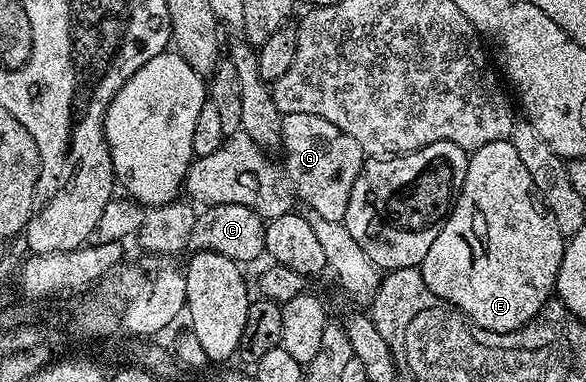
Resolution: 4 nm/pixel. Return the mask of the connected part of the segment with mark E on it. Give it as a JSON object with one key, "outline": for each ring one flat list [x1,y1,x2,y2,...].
{"outline":[[503,139,482,145,469,154,466,181,460,195,418,270,435,295,458,308,476,326,487,331,510,333,525,327,553,298,565,242,558,221,554,221,552,212,540,202,530,173,526,173,526,165,522,165,514,145]]}

